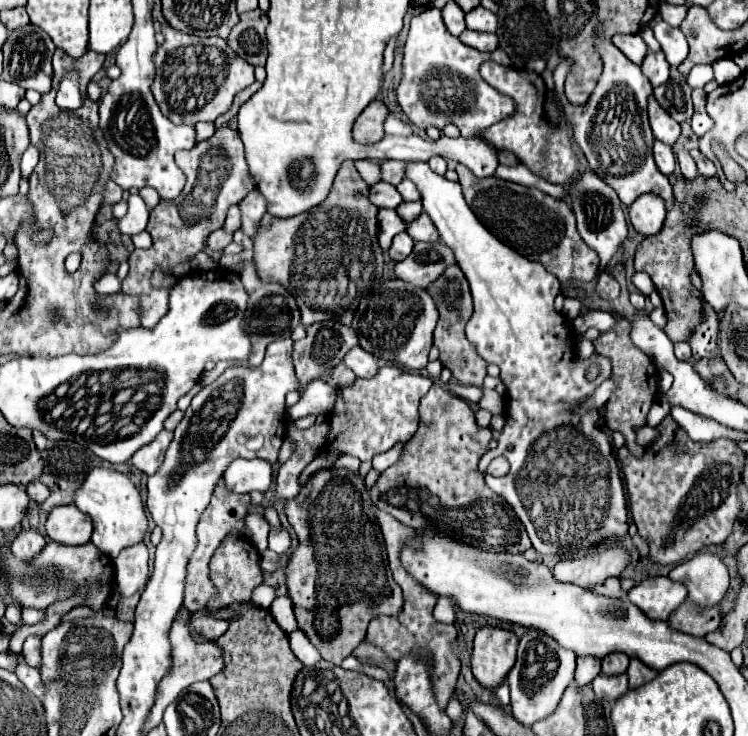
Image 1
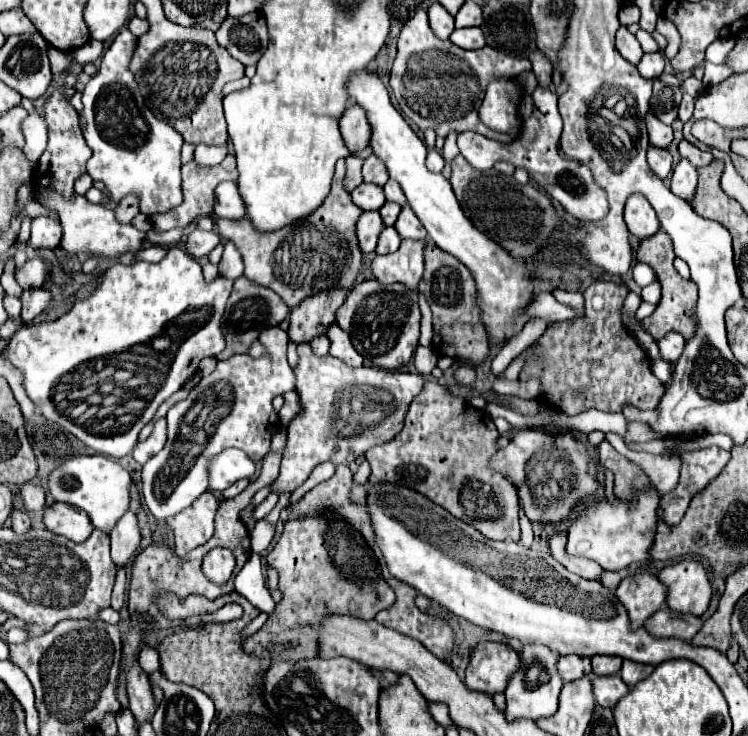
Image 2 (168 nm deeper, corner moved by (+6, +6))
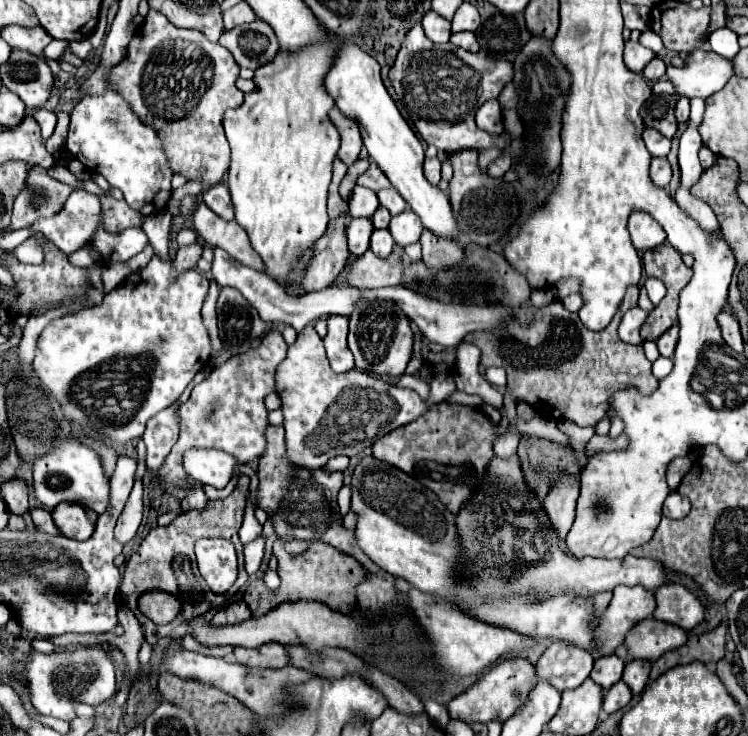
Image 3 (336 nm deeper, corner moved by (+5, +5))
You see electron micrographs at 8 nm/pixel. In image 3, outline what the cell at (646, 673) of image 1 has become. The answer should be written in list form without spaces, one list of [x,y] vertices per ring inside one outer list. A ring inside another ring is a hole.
[[[635,659],[635,661],[625,663],[623,681],[629,685],[633,695],[639,695],[643,691],[643,687],[647,685],[647,679],[649,679],[649,671],[651,671],[651,663],[649,661]]]

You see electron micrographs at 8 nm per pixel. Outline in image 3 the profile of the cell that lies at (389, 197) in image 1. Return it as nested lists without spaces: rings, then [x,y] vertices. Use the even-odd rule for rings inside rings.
[[[355,187],[349,197],[349,215],[351,217],[371,217],[379,207],[377,193],[367,191],[365,187]]]

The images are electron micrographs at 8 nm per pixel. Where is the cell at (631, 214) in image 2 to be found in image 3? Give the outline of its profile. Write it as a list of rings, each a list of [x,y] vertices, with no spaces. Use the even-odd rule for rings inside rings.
[[[643,211],[631,213],[629,233],[631,233],[631,241],[633,241],[635,249],[639,249],[639,251],[655,249],[665,243],[663,227],[659,227],[659,223],[655,223],[655,219],[651,219],[651,215],[647,215]]]

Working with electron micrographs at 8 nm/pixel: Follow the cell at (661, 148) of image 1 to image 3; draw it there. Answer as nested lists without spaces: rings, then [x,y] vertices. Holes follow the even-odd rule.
[[[653,157],[651,159],[651,171],[649,171],[649,175],[651,175],[651,181],[657,187],[667,187],[669,181],[671,181],[671,165],[669,165],[669,161],[665,157],[663,159]]]

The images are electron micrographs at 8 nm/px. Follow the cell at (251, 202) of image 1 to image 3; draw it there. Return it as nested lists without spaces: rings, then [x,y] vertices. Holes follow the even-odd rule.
[[[219,183],[219,185],[211,187],[209,191],[205,191],[203,193],[203,203],[209,209],[213,209],[219,217],[223,217],[227,221],[235,217],[233,207],[231,207],[231,195],[229,195],[229,191],[227,191],[227,187],[223,183]]]

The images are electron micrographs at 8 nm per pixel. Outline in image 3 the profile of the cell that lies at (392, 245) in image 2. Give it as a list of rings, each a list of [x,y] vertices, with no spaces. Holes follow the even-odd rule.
[[[387,229],[373,231],[373,235],[371,235],[371,243],[369,243],[369,249],[371,249],[377,257],[385,259],[387,255],[391,255],[393,245],[395,245],[395,241],[391,239],[391,233],[389,233]]]

